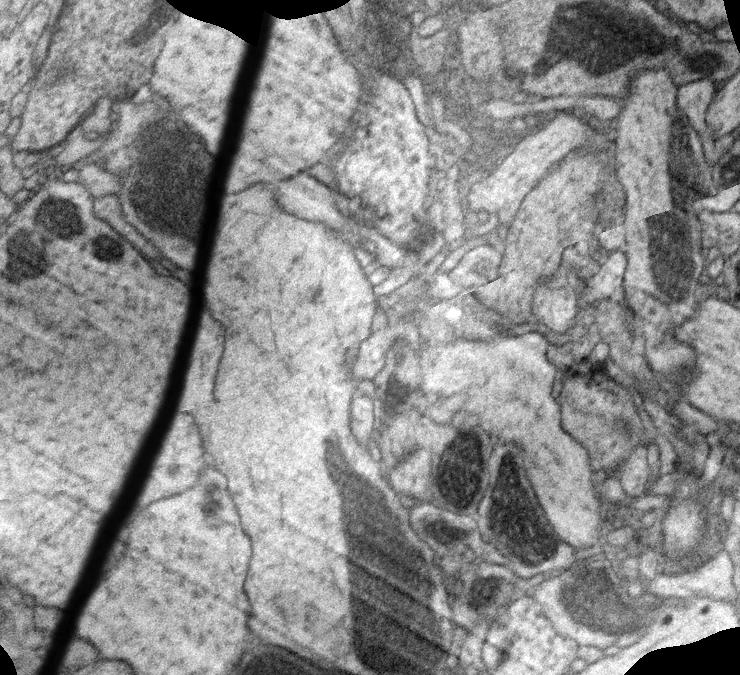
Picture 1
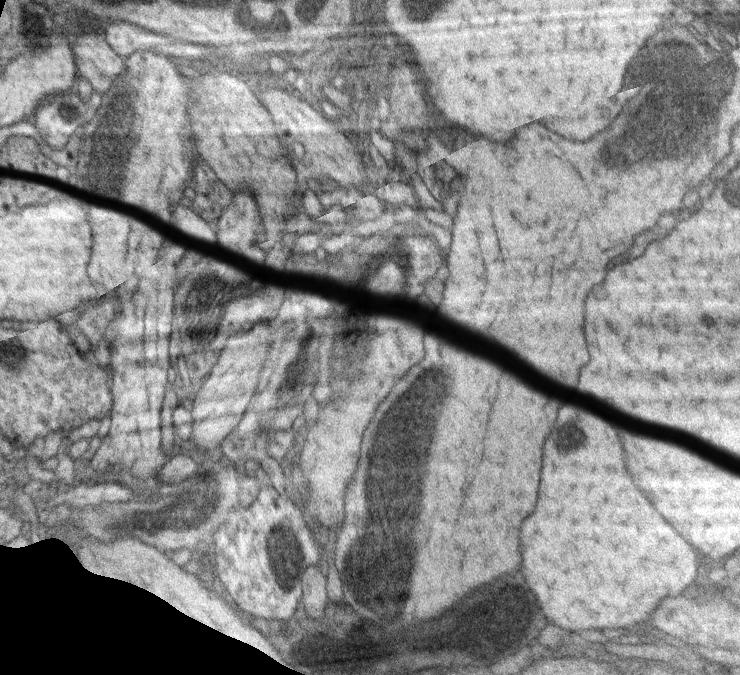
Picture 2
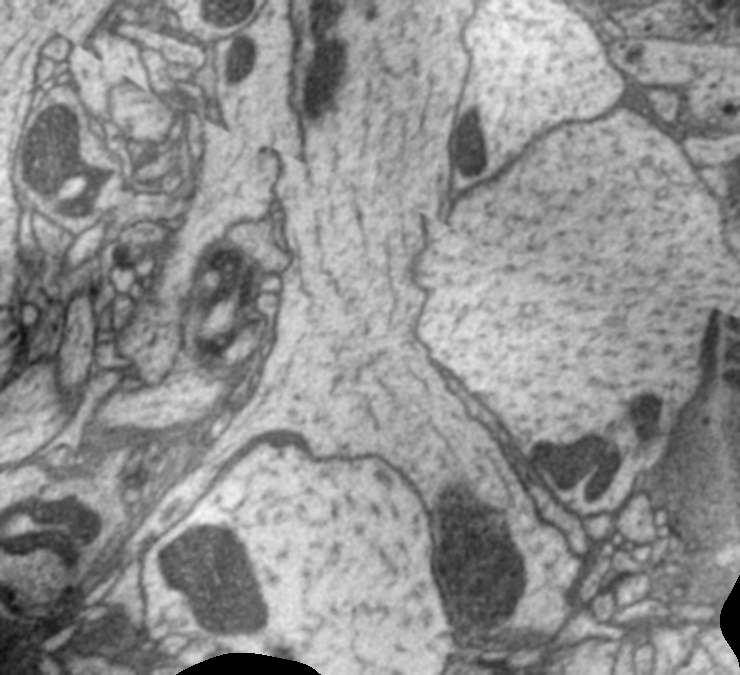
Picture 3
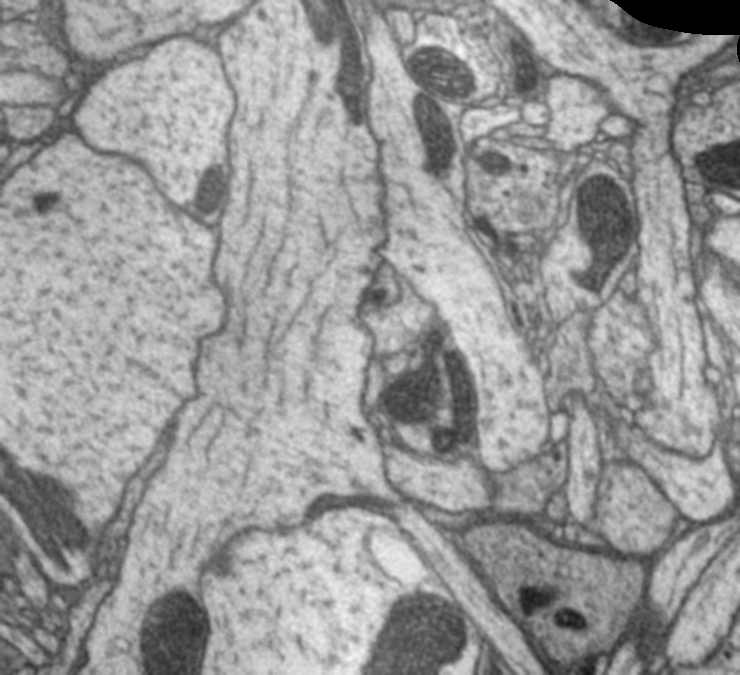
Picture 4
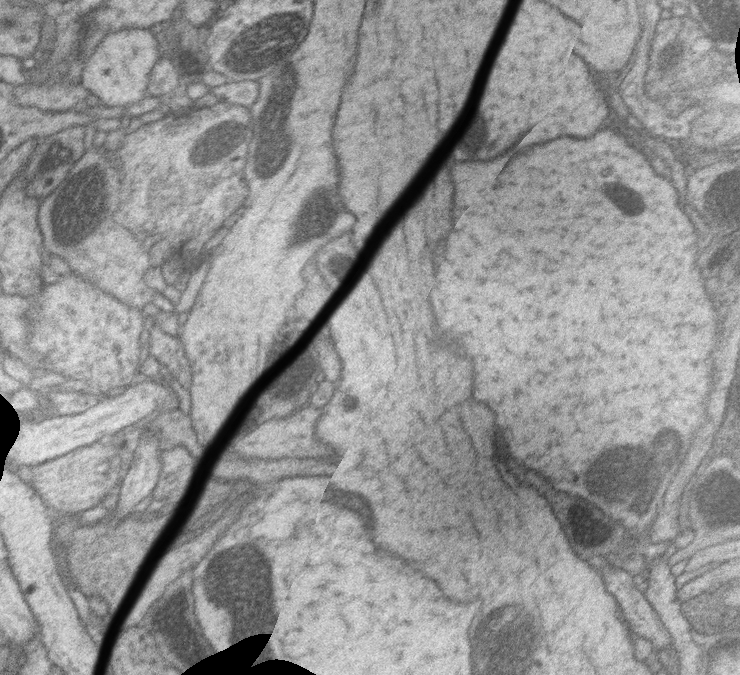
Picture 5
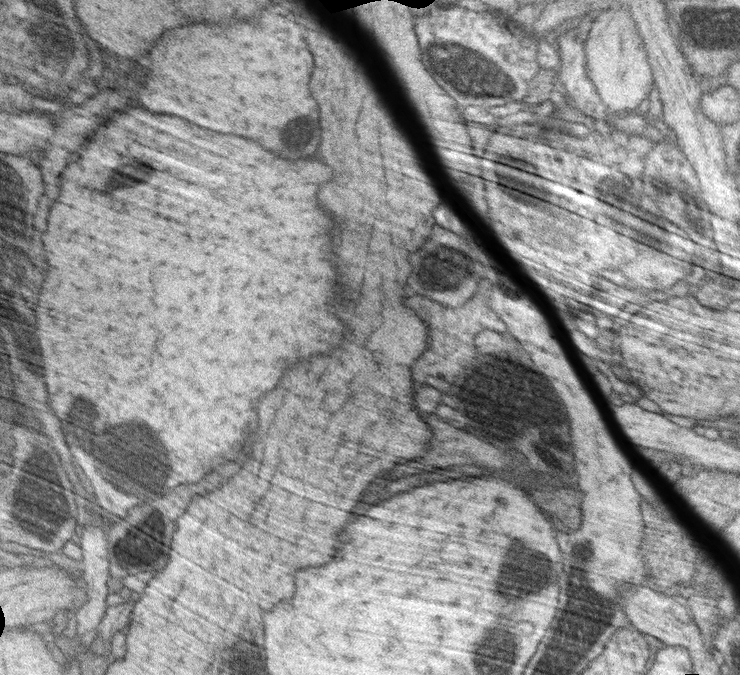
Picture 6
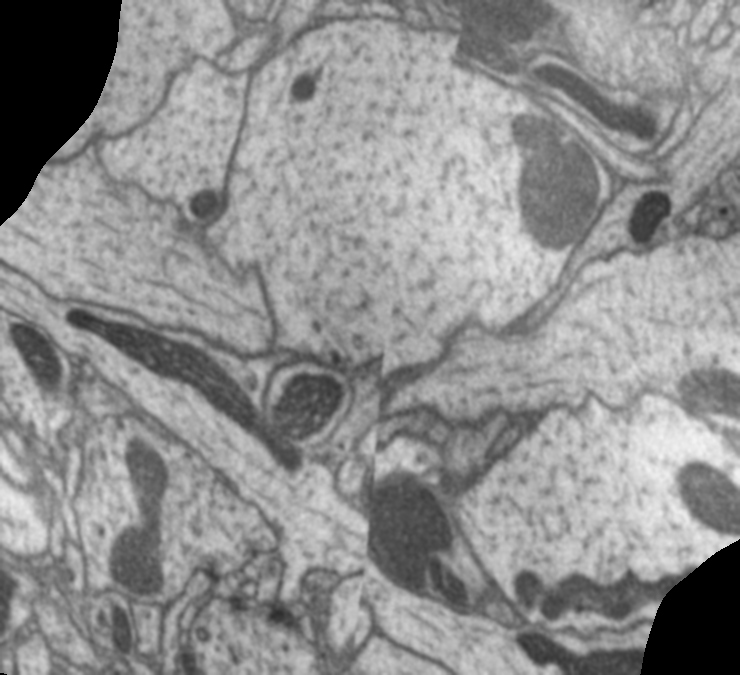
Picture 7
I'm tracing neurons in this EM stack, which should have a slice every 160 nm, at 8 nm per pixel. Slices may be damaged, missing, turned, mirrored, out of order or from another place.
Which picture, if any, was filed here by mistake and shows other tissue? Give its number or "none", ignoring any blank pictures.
none

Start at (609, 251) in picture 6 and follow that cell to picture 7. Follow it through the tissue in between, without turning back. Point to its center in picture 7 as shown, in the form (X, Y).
(198, 522)

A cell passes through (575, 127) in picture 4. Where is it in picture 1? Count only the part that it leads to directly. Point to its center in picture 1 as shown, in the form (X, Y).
(507, 381)

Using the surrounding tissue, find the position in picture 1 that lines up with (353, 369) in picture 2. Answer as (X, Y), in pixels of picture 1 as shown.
(458, 489)

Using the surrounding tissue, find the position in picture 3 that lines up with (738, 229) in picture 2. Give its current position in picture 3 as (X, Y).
(558, 418)

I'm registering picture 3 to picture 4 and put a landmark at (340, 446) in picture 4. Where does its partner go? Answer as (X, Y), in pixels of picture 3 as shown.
(285, 381)

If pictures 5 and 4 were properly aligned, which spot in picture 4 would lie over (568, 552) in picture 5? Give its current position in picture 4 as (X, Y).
(131, 576)

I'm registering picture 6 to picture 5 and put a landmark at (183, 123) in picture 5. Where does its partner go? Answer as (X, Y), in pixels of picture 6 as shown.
(539, 142)

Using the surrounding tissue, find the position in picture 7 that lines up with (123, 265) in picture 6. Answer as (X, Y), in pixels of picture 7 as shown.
(390, 79)

